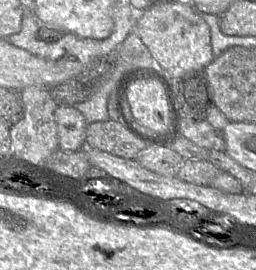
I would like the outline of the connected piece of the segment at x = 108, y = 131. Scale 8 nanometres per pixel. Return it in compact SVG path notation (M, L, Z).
M108 120L87 125L85 146L136 160L146 143L135 137L121 122Z

